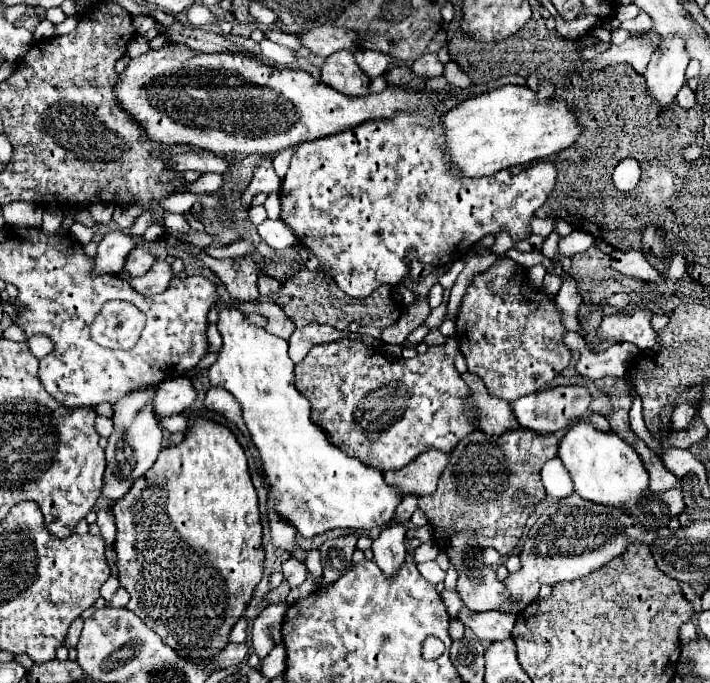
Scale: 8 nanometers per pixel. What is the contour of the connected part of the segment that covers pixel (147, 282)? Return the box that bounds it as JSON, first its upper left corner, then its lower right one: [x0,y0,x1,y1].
[128,261,176,295]

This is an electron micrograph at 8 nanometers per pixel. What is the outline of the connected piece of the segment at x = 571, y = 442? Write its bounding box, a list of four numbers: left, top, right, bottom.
[558,421,648,509]

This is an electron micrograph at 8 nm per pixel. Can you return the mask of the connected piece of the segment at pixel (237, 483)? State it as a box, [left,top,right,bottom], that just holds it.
[112,417,264,663]

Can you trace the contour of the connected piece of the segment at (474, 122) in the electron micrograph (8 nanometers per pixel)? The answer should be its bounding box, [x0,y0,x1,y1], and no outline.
[444,85,582,177]

